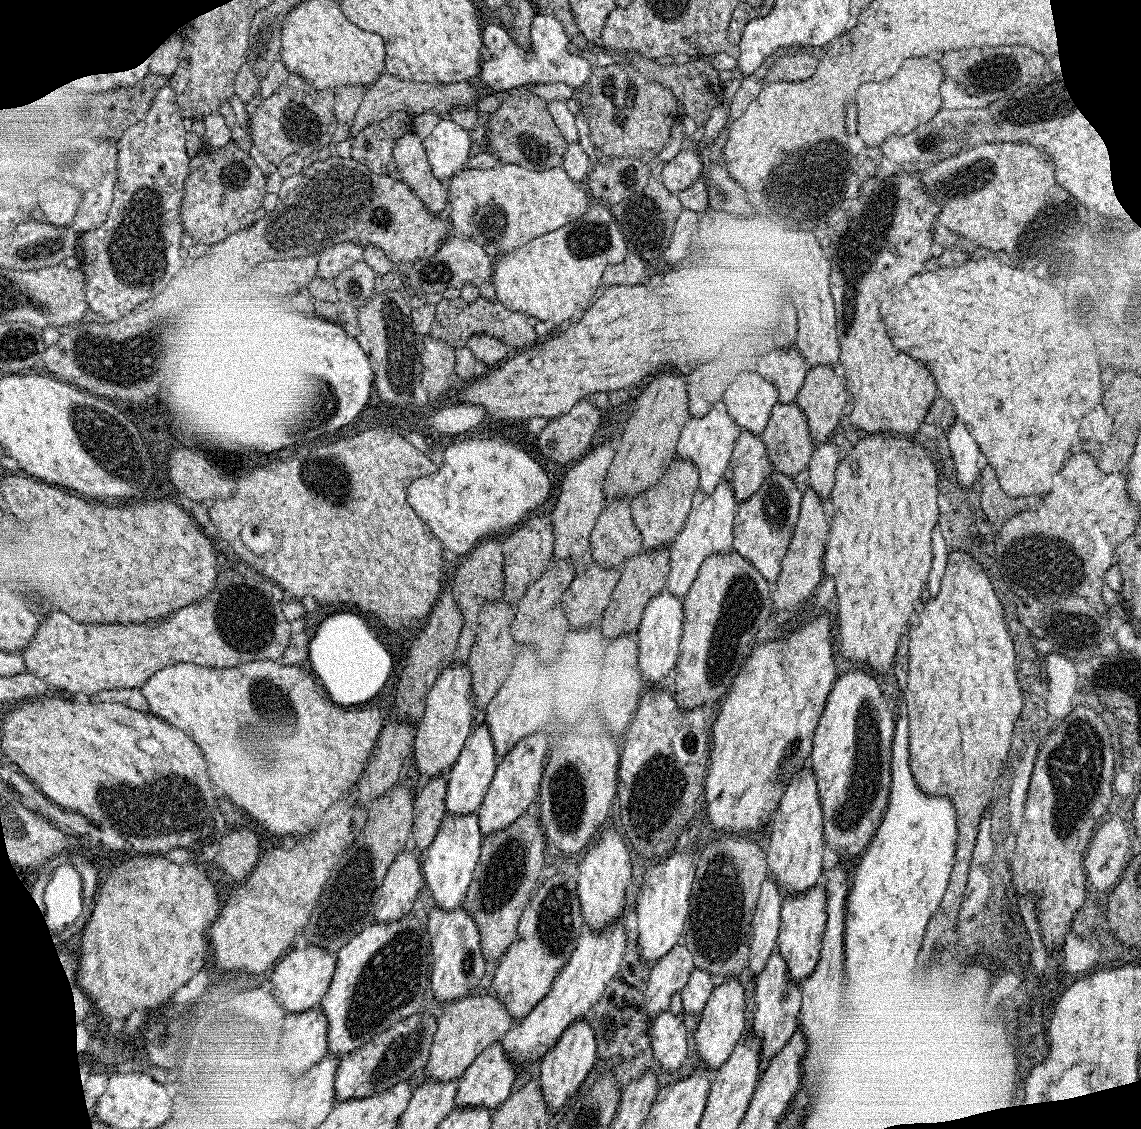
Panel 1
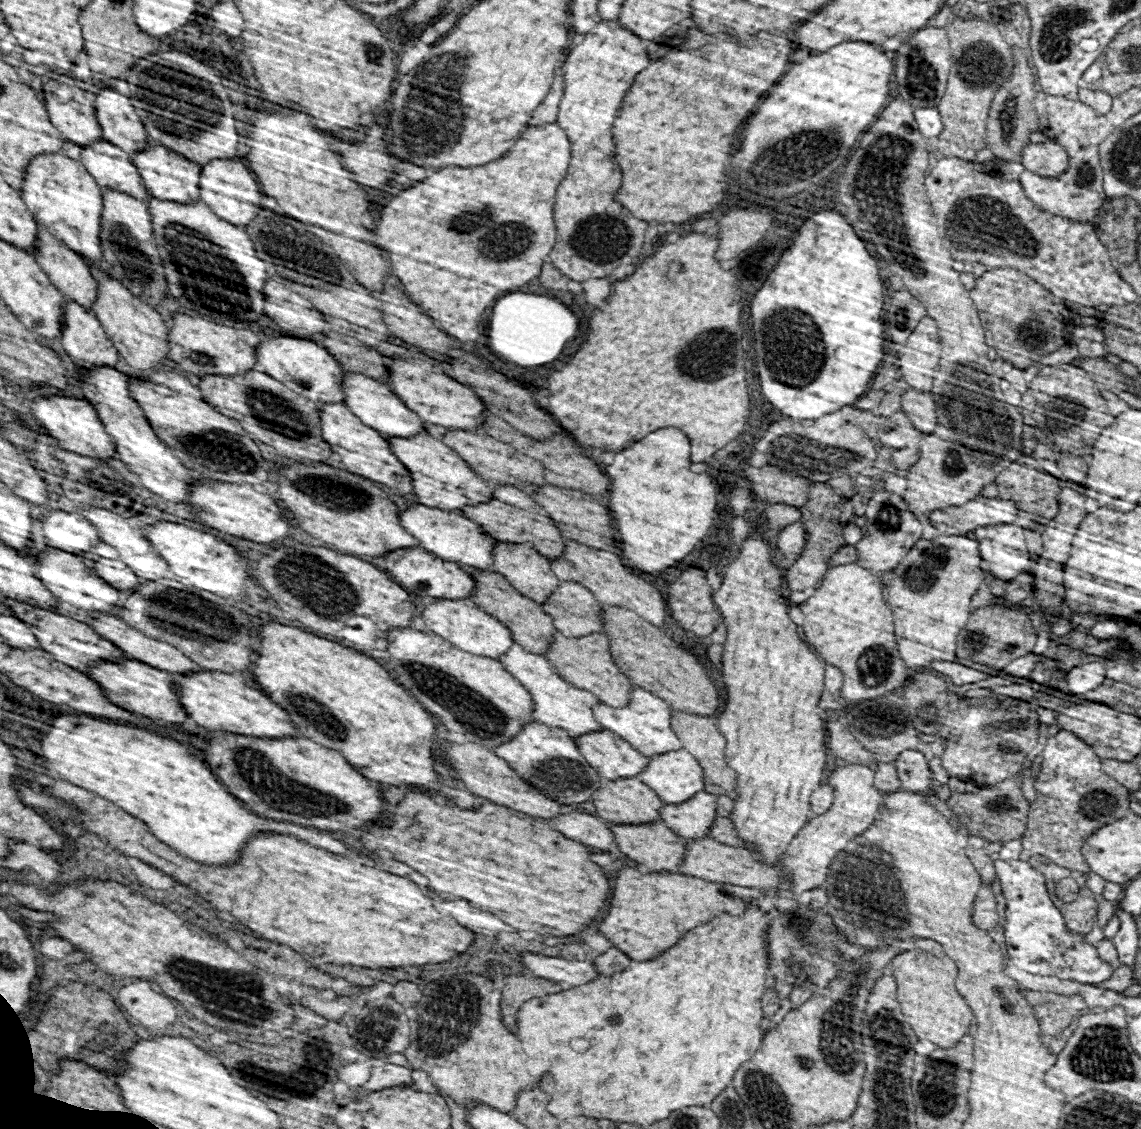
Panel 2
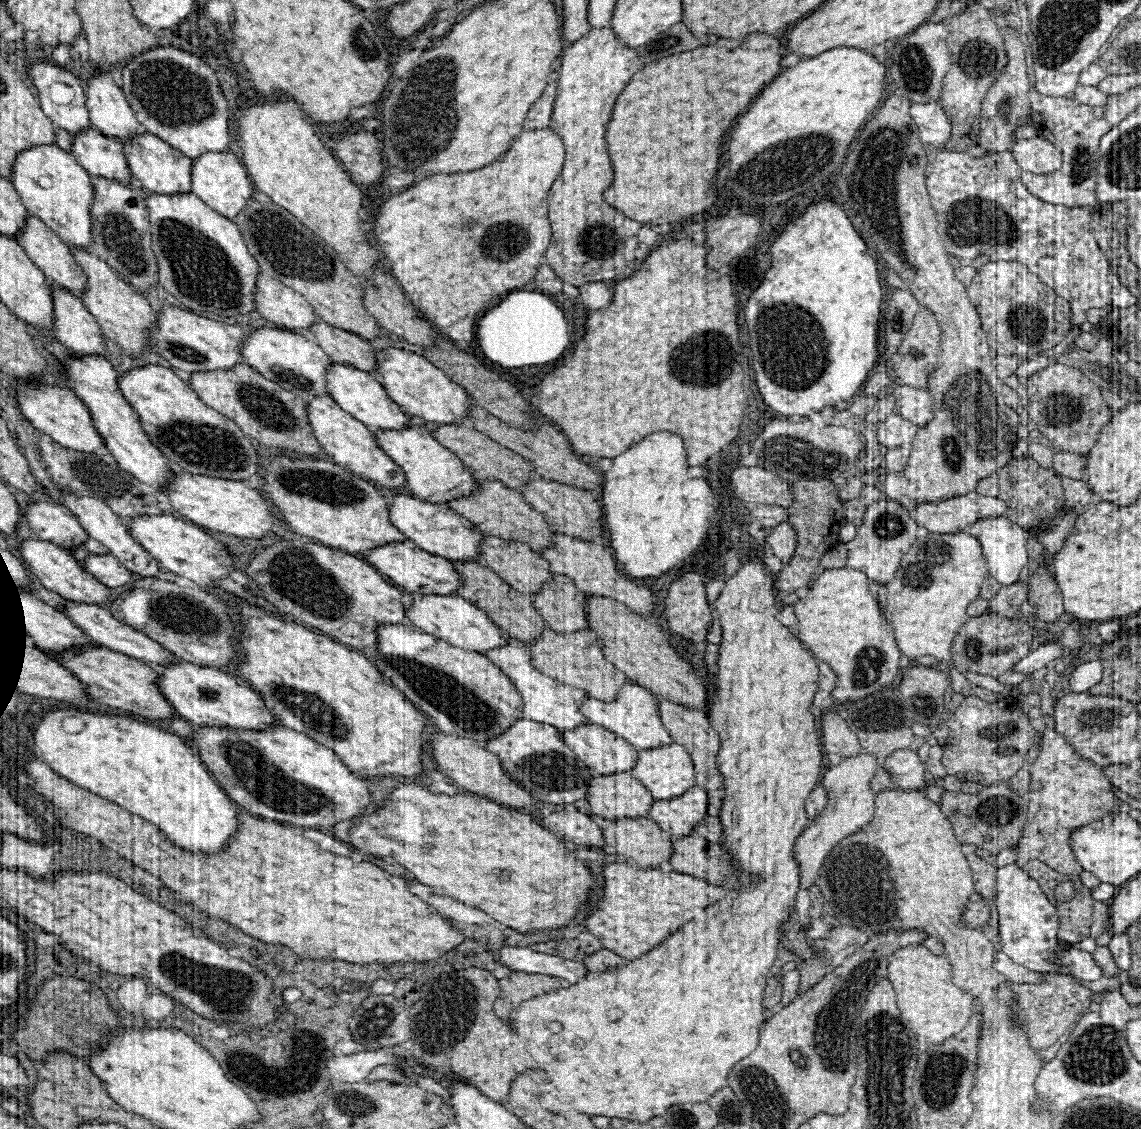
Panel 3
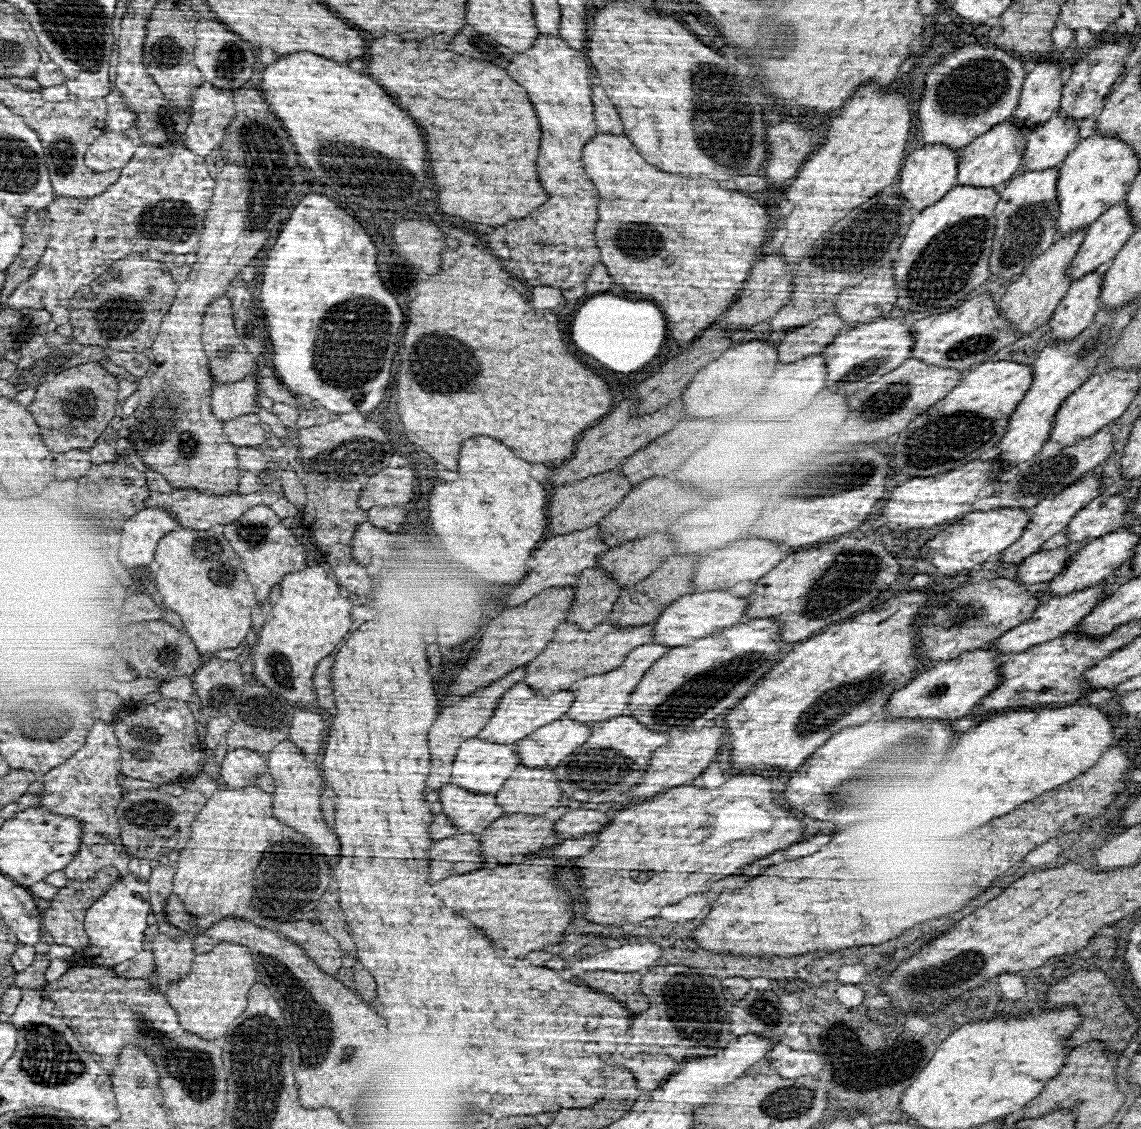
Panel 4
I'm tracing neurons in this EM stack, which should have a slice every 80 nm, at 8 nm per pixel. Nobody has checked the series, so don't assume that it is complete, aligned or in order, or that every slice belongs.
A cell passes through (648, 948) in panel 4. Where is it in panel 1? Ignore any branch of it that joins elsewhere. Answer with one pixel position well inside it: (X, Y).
(965, 450)

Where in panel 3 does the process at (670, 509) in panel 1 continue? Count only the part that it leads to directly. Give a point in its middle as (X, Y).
(576, 659)

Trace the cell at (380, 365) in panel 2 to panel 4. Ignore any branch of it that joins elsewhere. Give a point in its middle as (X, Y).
(799, 343)

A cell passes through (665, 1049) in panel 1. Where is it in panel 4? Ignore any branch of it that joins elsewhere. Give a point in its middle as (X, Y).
(1103, 515)

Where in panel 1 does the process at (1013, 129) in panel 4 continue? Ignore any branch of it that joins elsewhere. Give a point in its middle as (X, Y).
(303, 1044)

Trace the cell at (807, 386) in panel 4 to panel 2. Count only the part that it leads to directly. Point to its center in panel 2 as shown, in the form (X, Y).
(375, 405)

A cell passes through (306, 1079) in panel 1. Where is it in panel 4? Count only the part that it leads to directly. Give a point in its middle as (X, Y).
(1046, 145)

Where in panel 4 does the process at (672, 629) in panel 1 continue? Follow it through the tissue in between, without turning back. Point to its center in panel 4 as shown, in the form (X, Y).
(697, 615)

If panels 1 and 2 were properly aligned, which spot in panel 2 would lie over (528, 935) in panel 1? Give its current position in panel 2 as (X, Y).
(223, 428)

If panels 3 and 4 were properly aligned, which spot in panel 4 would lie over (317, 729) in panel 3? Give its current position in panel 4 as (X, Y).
(823, 729)

